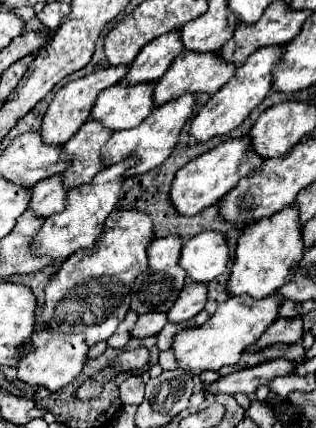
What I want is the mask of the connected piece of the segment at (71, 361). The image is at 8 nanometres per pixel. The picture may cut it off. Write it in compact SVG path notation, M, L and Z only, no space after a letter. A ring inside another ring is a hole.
M51 331L33 333L25 345L25 353L17 363L17 379L27 385L45 387L49 391L59 391L69 385L83 369L87 361L87 343L83 335L55 335Z

